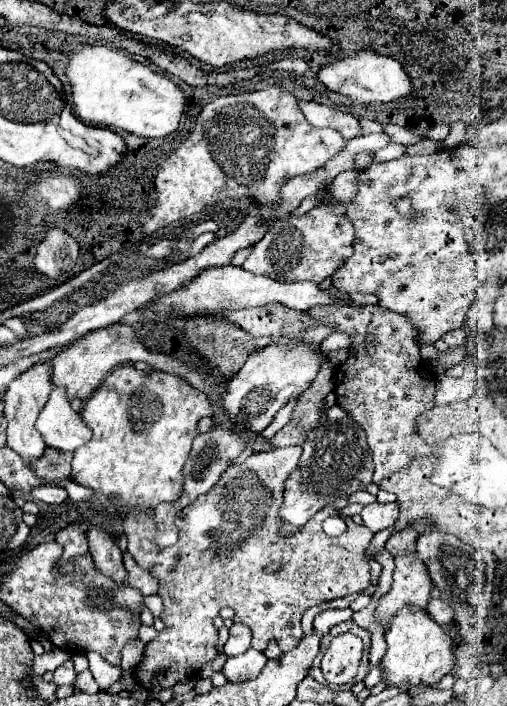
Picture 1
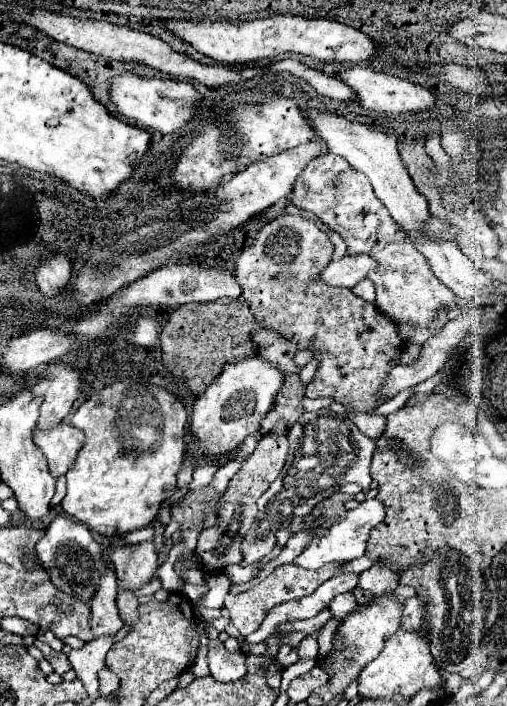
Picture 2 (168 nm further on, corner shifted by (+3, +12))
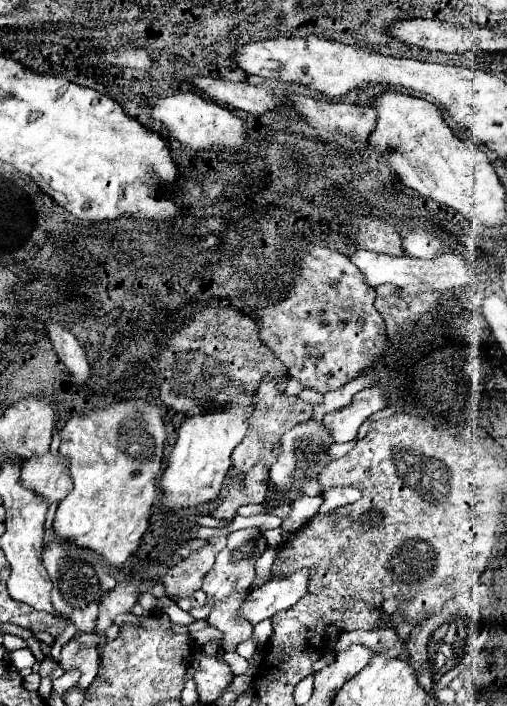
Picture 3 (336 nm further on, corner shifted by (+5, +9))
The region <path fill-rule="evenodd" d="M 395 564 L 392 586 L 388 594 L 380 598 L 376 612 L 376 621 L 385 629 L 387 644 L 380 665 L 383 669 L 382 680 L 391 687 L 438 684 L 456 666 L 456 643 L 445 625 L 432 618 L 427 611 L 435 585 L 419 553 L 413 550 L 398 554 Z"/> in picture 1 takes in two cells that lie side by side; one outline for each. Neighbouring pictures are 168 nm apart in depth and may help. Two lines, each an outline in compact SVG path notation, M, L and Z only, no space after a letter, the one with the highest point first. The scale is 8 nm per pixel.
M417 551L398 554L395 564L392 586L388 594L380 598L376 612L376 621L384 629L389 628L392 617L404 605L427 609L435 587L427 565Z
M404 605L392 617L384 634L387 650L382 657L382 680L391 687L410 684L434 685L445 674L452 673L456 666L455 641L445 625L440 624L427 609L416 609L415 605Z

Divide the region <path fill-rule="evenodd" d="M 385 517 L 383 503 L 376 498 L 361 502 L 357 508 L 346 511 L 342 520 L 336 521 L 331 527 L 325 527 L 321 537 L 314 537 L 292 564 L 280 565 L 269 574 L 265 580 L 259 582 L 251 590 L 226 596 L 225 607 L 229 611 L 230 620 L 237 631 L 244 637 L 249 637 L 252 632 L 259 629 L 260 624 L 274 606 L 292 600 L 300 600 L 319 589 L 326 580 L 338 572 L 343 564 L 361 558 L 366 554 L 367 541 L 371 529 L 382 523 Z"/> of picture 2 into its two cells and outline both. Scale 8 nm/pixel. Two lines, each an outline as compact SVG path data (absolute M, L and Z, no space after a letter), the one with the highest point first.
M376 498L361 502L357 508L346 511L346 516L342 520L336 521L331 527L325 527L325 532L321 537L314 537L294 560L294 567L304 570L315 571L318 568L326 567L332 563L350 563L366 554L367 541L369 541L371 529L382 523L385 517L383 503Z
M332 563L315 571L294 567L292 564L276 567L272 574L269 574L269 577L259 582L251 590L238 594L231 592L226 596L225 607L229 611L231 623L243 637L249 637L252 632L259 629L263 619L268 615L268 611L271 611L274 606L287 601L300 600L313 594L319 589L319 586L335 575L342 566L342 563Z

